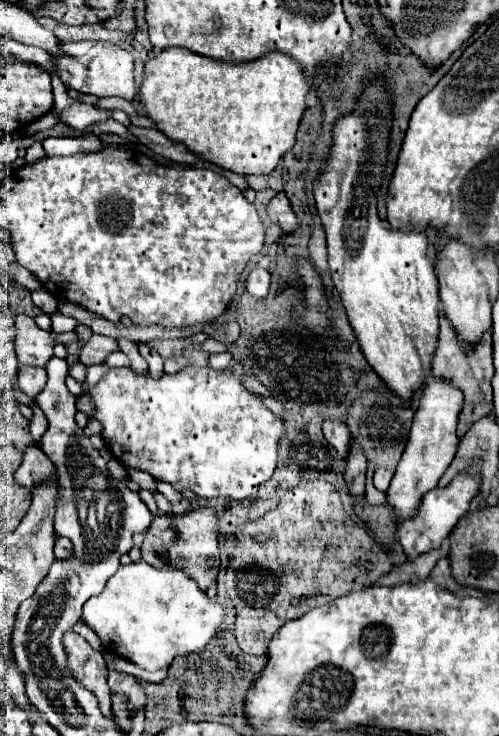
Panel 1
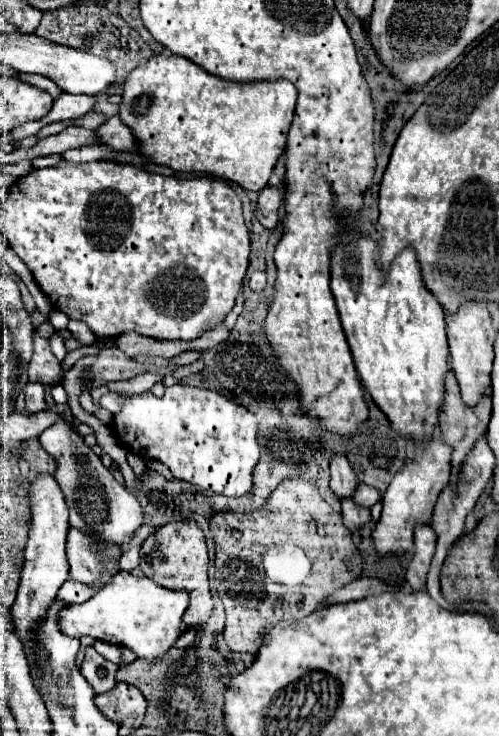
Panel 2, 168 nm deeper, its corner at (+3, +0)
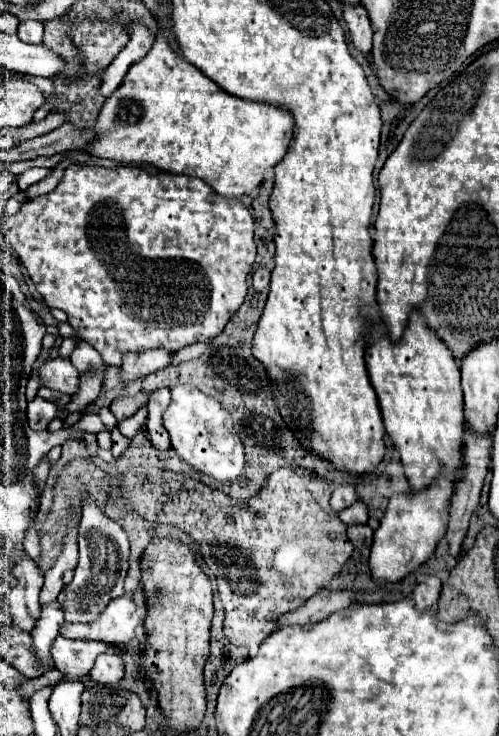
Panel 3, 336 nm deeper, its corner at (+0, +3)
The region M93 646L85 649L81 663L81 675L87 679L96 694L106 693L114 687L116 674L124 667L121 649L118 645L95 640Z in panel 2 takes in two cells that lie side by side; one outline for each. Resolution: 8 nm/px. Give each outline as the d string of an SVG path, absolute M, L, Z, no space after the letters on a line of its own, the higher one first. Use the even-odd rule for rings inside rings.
M95 640L92 646L99 655L107 659L108 662L115 664L115 666L124 667L123 657L121 656L121 649L118 645L105 643L104 641Z
M92 646L85 649L85 657L81 663L81 675L87 679L96 694L106 693L114 687L118 666L99 655Z

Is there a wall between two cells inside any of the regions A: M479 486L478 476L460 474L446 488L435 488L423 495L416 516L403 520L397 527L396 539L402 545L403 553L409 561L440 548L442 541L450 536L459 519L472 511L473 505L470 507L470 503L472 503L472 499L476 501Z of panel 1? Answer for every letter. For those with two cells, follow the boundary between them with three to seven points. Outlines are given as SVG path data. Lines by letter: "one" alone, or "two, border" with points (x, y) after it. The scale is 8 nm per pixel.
A: one

